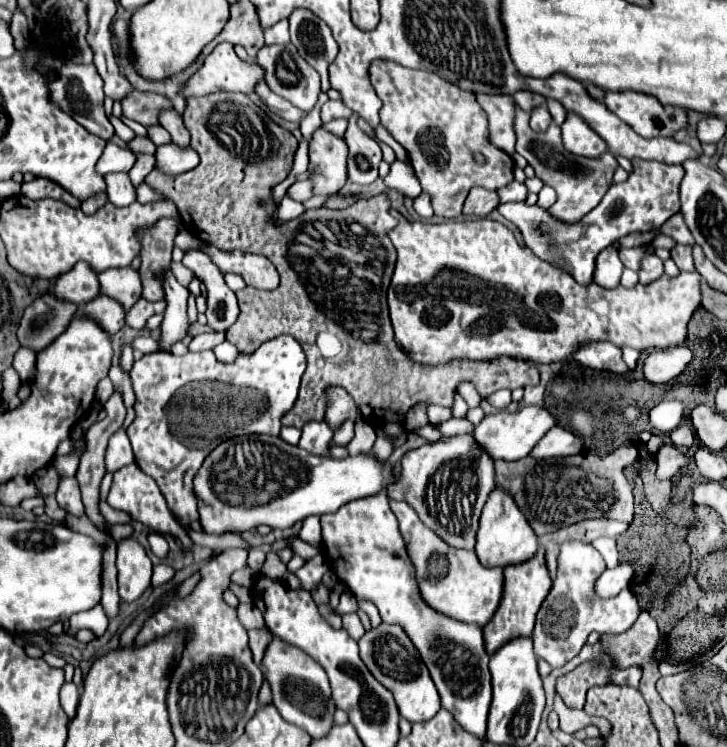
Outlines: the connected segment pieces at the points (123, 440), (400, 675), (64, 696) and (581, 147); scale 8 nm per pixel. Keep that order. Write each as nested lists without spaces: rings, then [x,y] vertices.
[[[118,429],[106,447],[106,471],[108,473],[116,473],[118,469],[122,469],[124,465],[130,465],[134,461],[134,453],[126,435],[126,429]]]
[[[386,625],[364,633],[360,639],[360,657],[366,663],[368,671],[388,689],[394,693],[394,699],[398,703],[400,715],[406,717],[410,723],[416,721],[428,721],[440,711],[440,697],[438,691],[430,679],[430,673],[420,659],[420,653],[408,639],[408,635],[398,625]]]
[[[64,683],[62,691],[60,691],[60,705],[64,709],[64,713],[68,715],[68,721],[74,719],[76,715],[76,707],[78,707],[78,699],[80,699],[80,691],[74,683]]]
[[[572,111],[568,113],[568,117],[562,125],[562,139],[564,139],[564,147],[568,151],[572,151],[574,155],[600,157],[608,149],[604,139],[596,131],[592,131],[592,127],[588,127],[584,123],[584,119],[580,119]]]

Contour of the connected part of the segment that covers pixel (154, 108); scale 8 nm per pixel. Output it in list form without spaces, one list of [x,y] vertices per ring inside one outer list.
[[[132,89],[132,93],[128,93],[122,99],[122,109],[126,117],[142,123],[144,127],[150,127],[158,123],[158,117],[162,111],[174,109],[174,107],[170,99],[164,99],[164,95],[142,93],[142,91]]]

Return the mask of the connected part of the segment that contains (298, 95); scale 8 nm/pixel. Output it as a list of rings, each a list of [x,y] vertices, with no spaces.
[[[292,43],[290,45],[264,45],[258,51],[256,63],[264,69],[264,81],[276,95],[288,99],[294,107],[304,111],[304,115],[314,109],[318,95],[320,95],[320,75],[298,55]]]

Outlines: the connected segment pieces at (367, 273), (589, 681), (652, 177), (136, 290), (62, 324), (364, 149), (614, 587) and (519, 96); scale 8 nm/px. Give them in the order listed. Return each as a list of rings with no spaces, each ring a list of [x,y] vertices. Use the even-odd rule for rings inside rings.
[[[214,93],[208,97],[188,99],[188,107],[184,111],[184,123],[192,133],[190,145],[200,155],[200,165],[188,173],[180,175],[164,175],[160,171],[152,171],[144,181],[172,199],[182,217],[182,225],[196,239],[210,243],[218,249],[232,251],[248,251],[268,257],[280,273],[280,285],[270,295],[236,295],[240,303],[238,321],[226,331],[226,339],[238,347],[242,355],[252,355],[256,347],[264,341],[274,339],[278,335],[292,335],[306,351],[308,369],[304,373],[304,387],[300,387],[300,397],[294,407],[282,417],[282,425],[302,427],[308,421],[320,421],[326,411],[326,389],[342,387],[360,407],[362,419],[370,425],[382,427],[386,423],[402,423],[406,411],[416,403],[432,403],[442,407],[452,407],[454,391],[462,379],[468,379],[476,385],[480,397],[488,397],[498,389],[516,389],[538,385],[540,373],[538,367],[530,361],[512,359],[512,357],[496,357],[488,361],[472,361],[472,359],[452,359],[452,363],[440,363],[436,367],[428,367],[424,363],[416,363],[402,351],[392,333],[388,305],[386,305],[386,289],[390,285],[396,251],[392,241],[388,239],[388,231],[396,225],[396,219],[388,213],[390,201],[388,197],[376,195],[370,199],[360,199],[348,209],[308,209],[300,217],[276,223],[274,211],[274,195],[272,187],[284,181],[292,169],[294,153],[298,149],[296,137],[276,125],[262,109],[258,109],[244,93]]]
[[[584,663],[572,673],[564,675],[558,679],[556,691],[560,697],[564,697],[566,707],[572,709],[582,709],[584,707],[584,697],[590,687],[596,685],[606,685],[608,679],[608,669],[598,663]]]
[[[632,159],[632,173],[624,183],[614,183],[600,205],[574,225],[552,219],[546,209],[526,203],[502,203],[500,215],[512,221],[524,235],[526,245],[544,261],[558,263],[578,283],[592,283],[594,261],[602,249],[614,245],[632,231],[658,229],[666,219],[680,211],[680,181],[684,177],[682,165],[664,165],[658,161]]]
[[[116,267],[102,271],[98,279],[100,279],[100,293],[120,301],[126,309],[132,307],[132,303],[136,303],[136,299],[140,299],[142,295],[140,273],[132,267]]]
[[[44,293],[30,307],[26,307],[20,319],[16,331],[20,347],[40,353],[68,329],[68,323],[74,319],[76,311],[78,305],[54,299],[52,293]]]
[[[354,117],[348,121],[344,141],[350,147],[348,179],[358,185],[374,183],[378,179],[378,163],[382,161],[380,145],[356,125]]]
[[[624,561],[624,563],[618,563],[614,569],[606,569],[600,579],[598,579],[598,593],[604,597],[610,597],[610,595],[616,595],[620,589],[628,587],[630,579],[634,575],[634,563],[632,561]]]
[[[520,91],[520,93],[514,93],[512,97],[514,97],[516,105],[518,105],[522,111],[532,111],[534,107],[546,103],[546,99],[544,99],[542,95],[536,95],[536,93],[532,93],[532,91]]]

